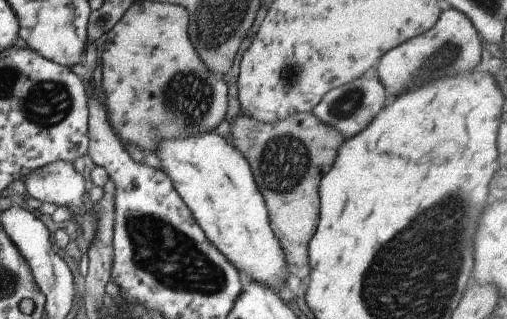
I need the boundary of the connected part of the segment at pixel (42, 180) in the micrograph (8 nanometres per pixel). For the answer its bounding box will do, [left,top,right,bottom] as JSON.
[21,161,99,245]

